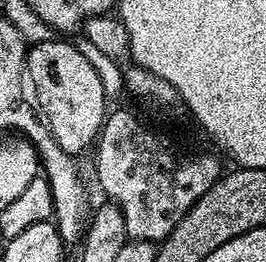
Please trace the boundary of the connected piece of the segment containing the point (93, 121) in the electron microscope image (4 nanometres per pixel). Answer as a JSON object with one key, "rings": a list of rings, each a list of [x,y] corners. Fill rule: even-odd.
{"rings":[[[53,37],[27,48],[26,79],[31,90],[32,87],[36,90],[35,106],[47,123],[54,141],[58,141],[58,145],[62,145],[68,155],[80,157],[100,137],[106,118],[106,96],[94,65],[86,61],[75,42],[67,43],[64,39],[67,38]]]}

